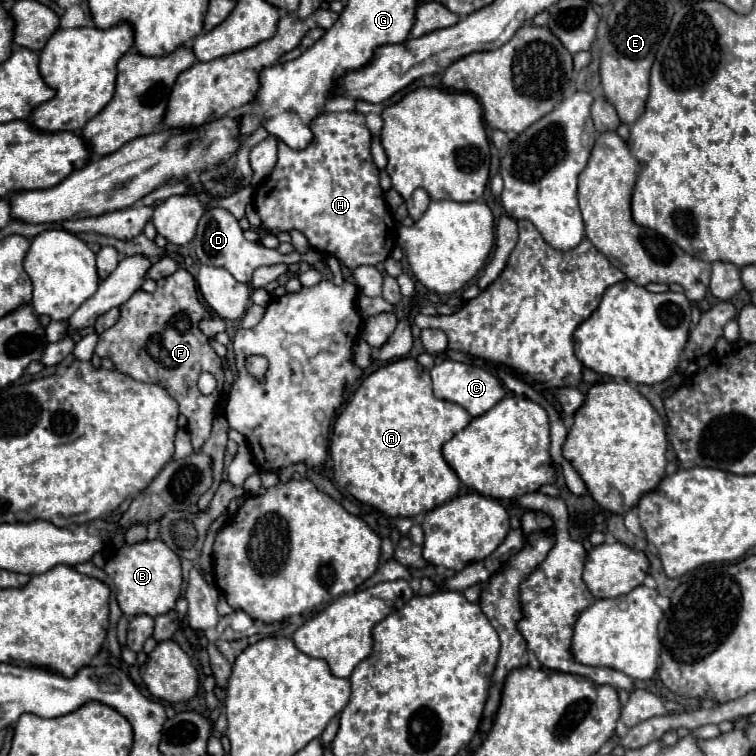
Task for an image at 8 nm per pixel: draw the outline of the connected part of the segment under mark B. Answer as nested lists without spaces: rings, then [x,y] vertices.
[[[143,540],[137,544],[123,544],[113,558],[107,560],[105,568],[107,576],[113,580],[117,588],[117,602],[125,616],[149,614],[159,616],[175,608],[175,600],[181,592],[181,564],[179,556],[163,542],[163,540]]]

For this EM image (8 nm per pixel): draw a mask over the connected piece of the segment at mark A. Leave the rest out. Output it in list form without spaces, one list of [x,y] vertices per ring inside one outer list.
[[[399,358],[369,374],[333,424],[329,455],[333,462],[333,476],[337,486],[363,504],[377,508],[387,516],[425,514],[439,504],[455,498],[459,492],[459,478],[441,456],[441,446],[471,422],[471,416],[453,402],[433,396],[431,376],[417,360]]]

